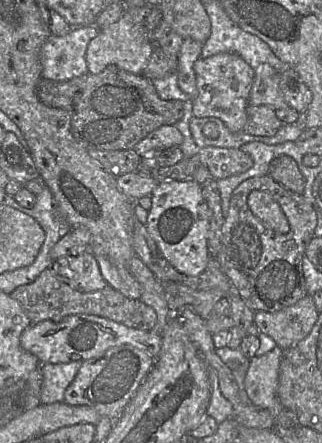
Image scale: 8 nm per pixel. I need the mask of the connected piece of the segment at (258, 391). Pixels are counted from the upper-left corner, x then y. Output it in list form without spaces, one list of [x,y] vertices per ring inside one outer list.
[[[276,346],[262,356],[249,359],[249,366],[244,378],[244,389],[258,408],[271,408],[278,404],[277,387],[280,360],[283,349]]]

